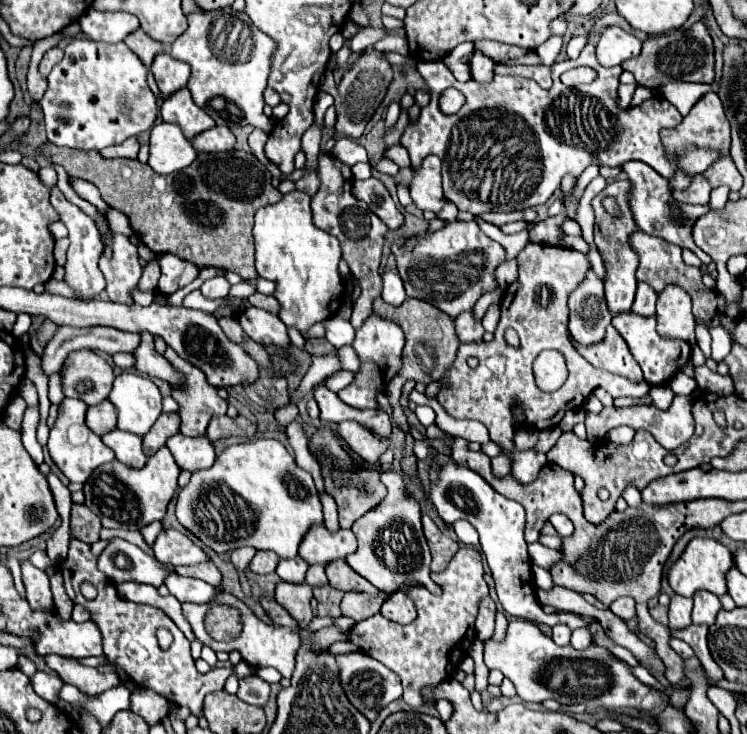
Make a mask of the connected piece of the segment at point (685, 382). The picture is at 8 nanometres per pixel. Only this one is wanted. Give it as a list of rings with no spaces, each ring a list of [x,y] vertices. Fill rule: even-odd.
[[[680,372],[668,382],[668,386],[672,388],[674,394],[690,394],[696,388],[696,380],[688,378],[684,372]]]

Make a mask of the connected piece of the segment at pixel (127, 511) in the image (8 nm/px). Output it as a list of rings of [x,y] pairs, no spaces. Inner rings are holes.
[[[166,446],[160,448],[154,456],[150,456],[146,466],[140,470],[128,468],[126,464],[112,460],[98,466],[92,472],[92,476],[84,482],[84,496],[86,496],[84,504],[102,520],[104,528],[140,530],[164,518],[166,506],[178,488],[176,484],[178,474],[180,468]]]

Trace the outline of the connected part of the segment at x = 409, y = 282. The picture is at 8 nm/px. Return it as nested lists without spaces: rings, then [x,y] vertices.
[[[474,220],[448,222],[446,228],[426,234],[412,250],[406,250],[406,240],[394,240],[392,254],[396,258],[406,294],[440,308],[452,318],[456,318],[460,312],[472,310],[484,292],[498,286],[494,270],[504,262],[504,248],[490,240]]]

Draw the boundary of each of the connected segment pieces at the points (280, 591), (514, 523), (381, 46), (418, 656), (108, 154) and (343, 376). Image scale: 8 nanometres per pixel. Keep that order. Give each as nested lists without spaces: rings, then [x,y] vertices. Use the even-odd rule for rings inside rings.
[[[302,582],[302,584],[278,584],[276,588],[276,600],[286,606],[286,610],[292,614],[298,626],[302,630],[308,628],[308,624],[314,618],[314,612],[310,608],[310,598],[312,598],[312,588]]]
[[[454,460],[440,464],[440,476],[436,482],[430,484],[428,498],[436,506],[438,516],[448,526],[452,526],[456,520],[468,520],[478,530],[480,548],[482,554],[486,556],[488,568],[496,582],[498,600],[506,610],[506,614],[552,626],[554,624],[552,618],[548,618],[548,614],[542,612],[534,588],[530,584],[532,576],[530,576],[530,556],[524,540],[524,522],[526,522],[524,508],[518,502],[500,496],[496,490],[492,490],[492,486],[488,486],[488,482],[480,474],[468,470],[462,464],[456,464]],[[524,582],[528,582],[528,588],[524,588]]]
[[[384,36],[374,44],[374,48],[380,52],[400,52],[404,56],[408,54],[408,42],[402,36]]]
[[[462,544],[456,556],[452,558],[450,566],[458,566],[458,568],[448,568],[446,576],[443,576],[442,572],[431,573],[432,580],[442,586],[440,596],[430,594],[423,586],[412,587],[406,593],[414,604],[418,604],[416,620],[406,626],[408,634],[404,634],[404,624],[386,620],[382,614],[374,614],[358,622],[348,634],[348,640],[352,644],[356,644],[362,652],[380,660],[386,668],[390,668],[400,676],[404,688],[402,700],[414,708],[422,706],[420,690],[424,686],[436,686],[436,682],[450,678],[454,668],[468,654],[468,648],[476,638],[474,632],[476,602],[480,602],[480,598],[488,594],[488,586],[484,582],[484,570],[482,570],[482,554],[478,550]]]
[[[130,138],[128,142],[122,142],[120,146],[108,146],[100,152],[102,158],[136,158],[138,154],[138,140],[136,138]]]
[[[342,370],[342,372],[326,378],[324,382],[326,382],[326,386],[328,386],[332,392],[340,392],[340,390],[346,388],[348,384],[352,384],[352,380],[354,380],[354,374],[348,372],[348,370]]]

